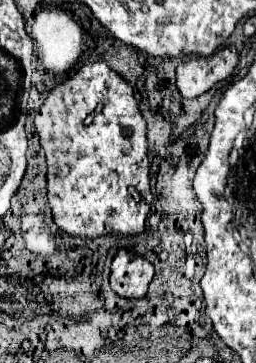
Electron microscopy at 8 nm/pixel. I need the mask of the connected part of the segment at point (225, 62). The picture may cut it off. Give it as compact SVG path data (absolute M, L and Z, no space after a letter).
M223 47L209 57L193 57L177 65L177 89L181 97L193 99L209 91L215 83L231 77L237 65L235 47Z

